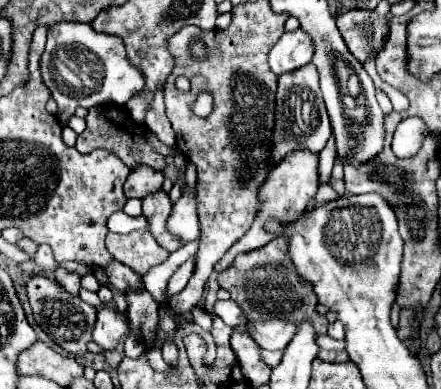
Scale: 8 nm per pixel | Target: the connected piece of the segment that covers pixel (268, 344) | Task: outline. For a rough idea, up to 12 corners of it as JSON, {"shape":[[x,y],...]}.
{"shape":[[282,320],[248,324],[262,348],[284,350],[296,326]]}

